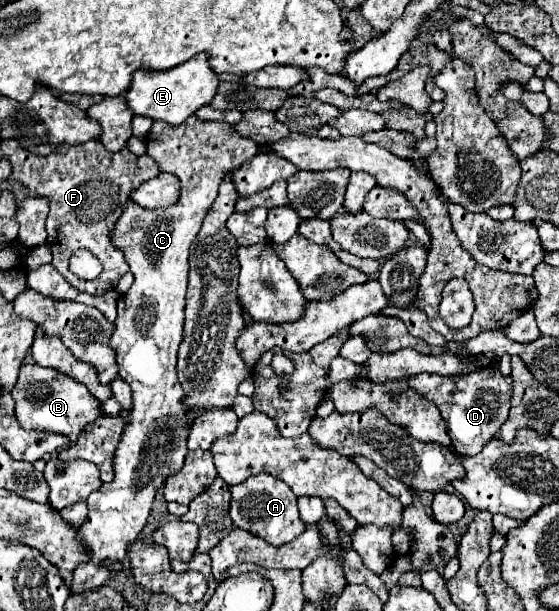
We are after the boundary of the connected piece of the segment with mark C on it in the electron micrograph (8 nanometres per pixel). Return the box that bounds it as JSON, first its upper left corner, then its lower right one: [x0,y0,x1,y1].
[72,116,258,594]

